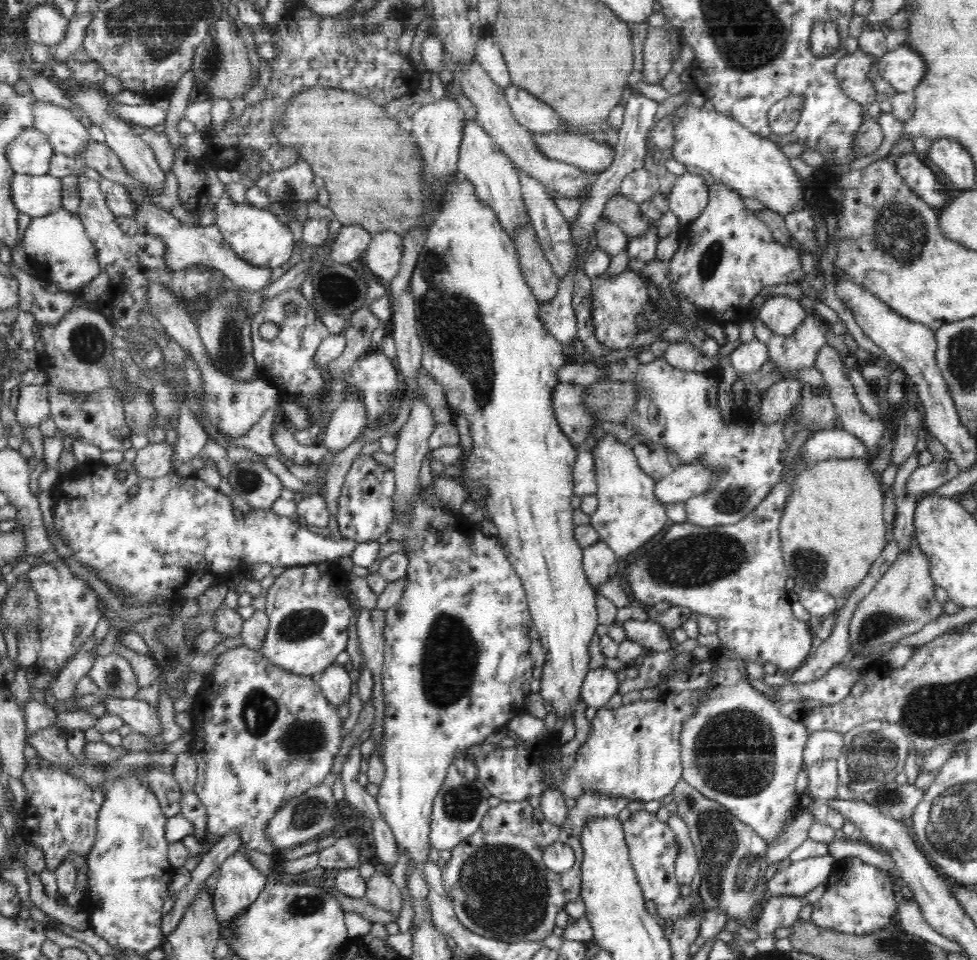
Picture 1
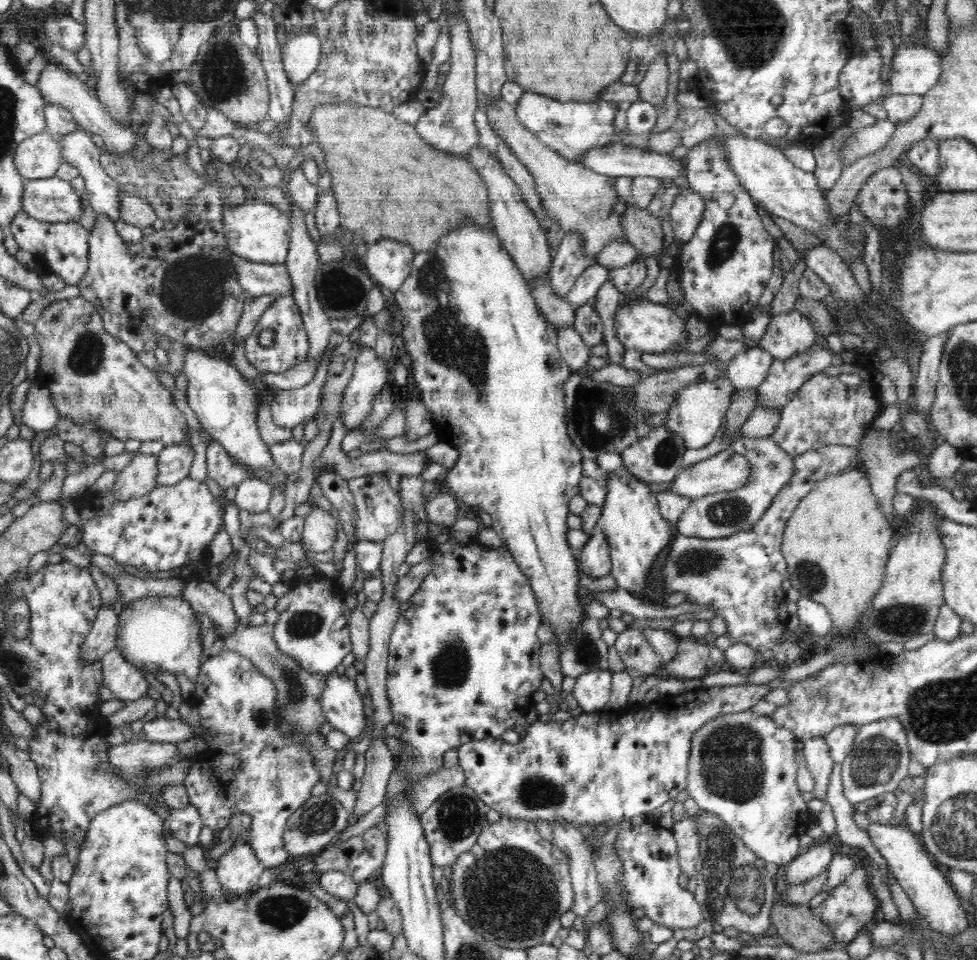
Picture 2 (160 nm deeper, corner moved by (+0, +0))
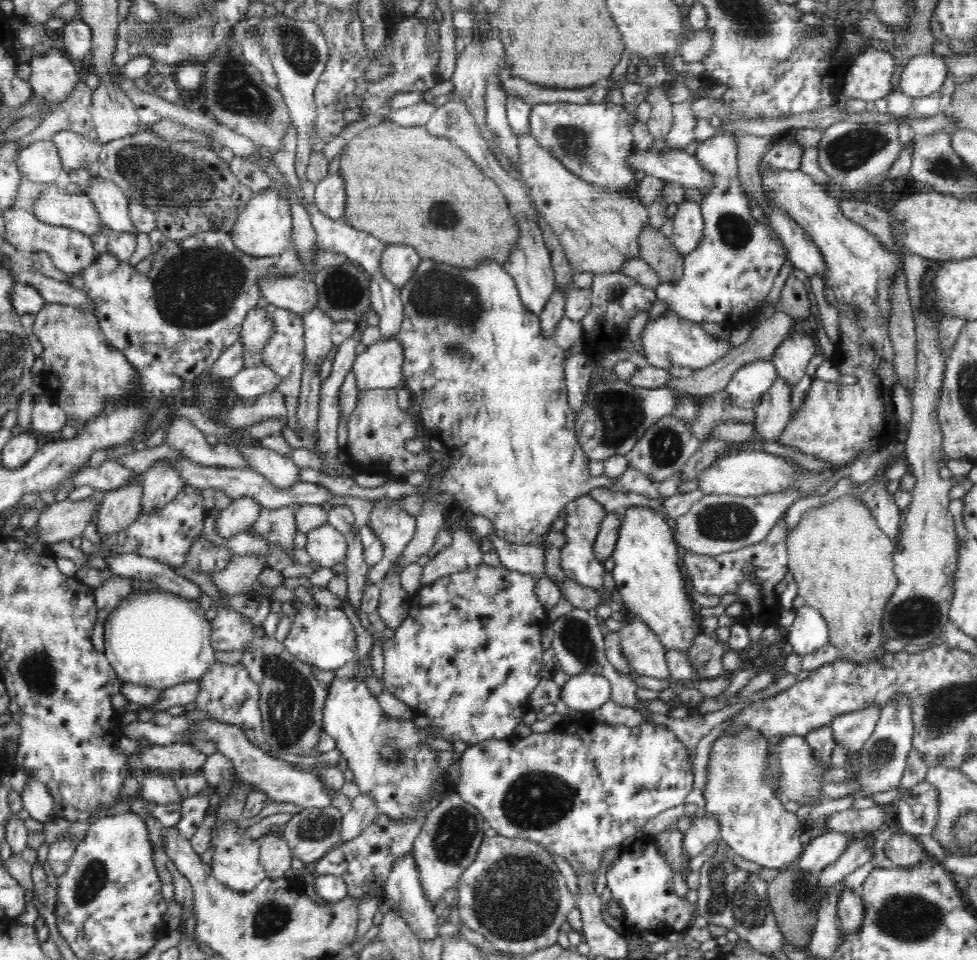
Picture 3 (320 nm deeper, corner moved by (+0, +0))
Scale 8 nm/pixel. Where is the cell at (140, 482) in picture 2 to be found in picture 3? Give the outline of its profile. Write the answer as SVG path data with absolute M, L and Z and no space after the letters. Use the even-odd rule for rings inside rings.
M143 476L138 477L124 487L105 492L105 497L99 505L96 530L100 537L108 537L127 530L138 518L142 508Z

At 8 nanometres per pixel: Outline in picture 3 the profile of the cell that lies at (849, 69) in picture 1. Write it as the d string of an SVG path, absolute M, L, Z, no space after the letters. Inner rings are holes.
M866 49L853 58L852 66L844 73L842 94L848 99L876 101L884 99L894 90L892 74L896 68L890 52Z

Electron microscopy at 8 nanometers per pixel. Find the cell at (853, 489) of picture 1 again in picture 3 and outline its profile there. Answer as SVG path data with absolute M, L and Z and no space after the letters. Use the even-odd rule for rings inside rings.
M854 488L854 490L850 491L847 495L832 501L831 504L802 514L802 521L792 531L790 531L787 536L789 572L792 573L794 581L796 581L796 586L799 590L798 595L802 597L808 607L822 614L824 620L828 623L828 643L835 646L835 648L840 651L840 660L850 661L852 665L868 664L870 660L877 660L882 657L883 645L887 639L882 630L882 614L884 614L890 598L893 598L898 584L898 579L896 578L896 573L894 573L893 569L895 542L888 538L882 530L878 529L878 523L876 523L876 519L874 519L872 512L870 512L868 507L864 505L862 499L858 500L854 497L856 492L857 490Z

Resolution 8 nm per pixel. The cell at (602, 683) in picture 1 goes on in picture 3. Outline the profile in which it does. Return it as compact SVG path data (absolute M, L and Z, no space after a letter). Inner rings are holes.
M571 675L562 686L559 699L575 711L591 711L611 700L611 682L602 675Z

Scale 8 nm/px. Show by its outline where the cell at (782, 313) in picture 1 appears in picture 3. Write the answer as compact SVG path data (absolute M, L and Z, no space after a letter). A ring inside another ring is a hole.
M794 331L772 354L772 362L775 364L779 378L785 380L786 384L796 386L808 368L808 362L816 350L816 344L812 335L806 331Z

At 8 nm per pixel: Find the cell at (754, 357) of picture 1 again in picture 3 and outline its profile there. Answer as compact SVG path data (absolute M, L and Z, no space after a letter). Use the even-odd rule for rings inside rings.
M754 360L734 373L725 391L737 408L754 410L776 379L778 373L772 360Z

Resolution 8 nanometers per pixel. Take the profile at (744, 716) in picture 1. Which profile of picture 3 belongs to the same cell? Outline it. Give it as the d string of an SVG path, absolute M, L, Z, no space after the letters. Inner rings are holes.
M744 728L732 737L718 738L713 744L708 760L710 766L707 771L707 785L705 786L704 798L706 801L706 814L716 815L720 823L720 839L727 844L728 848L736 855L738 861L746 865L754 862L763 868L776 868L781 870L794 864L803 851L800 835L806 828L798 825L796 812L785 811L784 803L780 796L775 795L775 790L768 785L770 778L764 773L766 764L766 752L768 740L760 735L757 730Z

